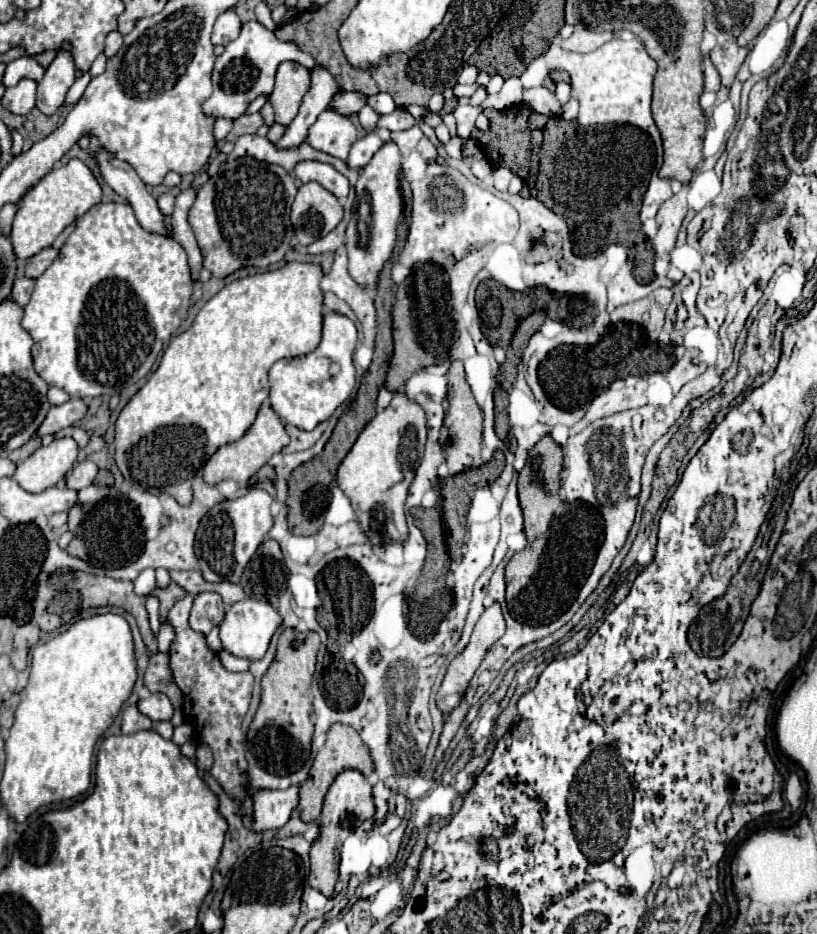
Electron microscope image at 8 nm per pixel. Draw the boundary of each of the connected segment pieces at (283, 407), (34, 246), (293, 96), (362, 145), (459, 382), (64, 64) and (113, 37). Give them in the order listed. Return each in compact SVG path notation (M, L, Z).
M325 313L323 337L315 351L303 357L279 359L269 371L271 407L285 421L299 429L315 429L321 421L327 421L333 411L351 395L355 387L353 349L357 343L355 323L341 313Z
M71 159L67 165L61 165L47 173L25 197L23 203L15 215L11 241L15 255L25 261L33 255L37 255L41 249L51 247L57 235L73 223L77 217L87 213L93 205L101 201L101 187L91 173L91 169L81 159Z
M285 61L283 65L279 65L275 89L269 97L269 103L275 109L275 123L289 125L293 121L303 95L309 91L309 85L311 85L309 69L293 61Z
M369 133L369 135L365 135L365 137L361 137L361 139L355 141L355 145L351 147L349 157L347 157L345 163L347 163L351 169L361 169L361 167L365 167L365 165L371 161L371 157L375 155L375 151L377 151L381 145L383 145L383 139L377 137L375 133Z
M451 361L447 379L449 379L449 387L447 387L449 407L447 407L447 415L445 415L445 421L443 421L445 427L441 429L439 443L441 443L443 455L445 455L449 473L455 475L455 473L461 473L461 471L479 467L479 465L483 463L483 461L481 461L483 413L479 411L479 407L477 407L477 403L475 403L475 399L473 399L473 393L471 393L471 389L469 389L467 381L465 381L465 371L463 371L463 363L461 363L461 361Z
M63 41L53 63L45 69L45 75L37 87L37 107L45 115L53 115L63 105L69 87L75 83L75 61L71 57L71 43Z
M111 31L105 39L105 51L103 53L107 57L113 57L121 49L121 45L123 45L123 35L119 31Z

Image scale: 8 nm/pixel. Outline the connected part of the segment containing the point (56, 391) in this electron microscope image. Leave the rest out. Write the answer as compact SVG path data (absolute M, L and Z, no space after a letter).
M49 387L47 397L49 397L49 403L51 403L51 405L61 405L61 403L65 403L65 401L71 399L71 397L69 397L63 389L59 389L59 387Z

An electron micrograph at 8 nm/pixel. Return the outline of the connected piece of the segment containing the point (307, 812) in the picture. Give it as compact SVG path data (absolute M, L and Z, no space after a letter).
M335 723L329 729L329 733L327 733L325 745L315 755L315 761L313 761L313 767L309 771L307 781L301 783L301 789L299 789L299 805L297 805L297 813L299 813L301 821L309 823L309 821L317 821L319 819L321 805L323 805L323 799L325 799L325 793L327 793L329 785L345 769L359 769L363 775L367 775L367 773L371 773L373 763L371 763L371 757L369 757L367 747L363 745L363 741L357 735L357 731L353 727L349 727L349 725Z

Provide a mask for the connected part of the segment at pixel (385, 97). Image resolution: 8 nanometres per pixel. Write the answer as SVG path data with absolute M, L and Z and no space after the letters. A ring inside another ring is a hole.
M388 93L369 96L366 103L380 115L390 114L397 108L393 98Z

